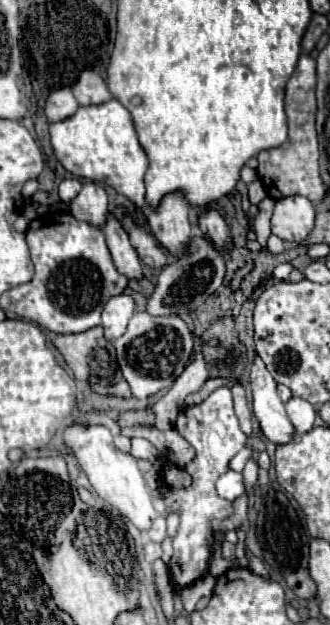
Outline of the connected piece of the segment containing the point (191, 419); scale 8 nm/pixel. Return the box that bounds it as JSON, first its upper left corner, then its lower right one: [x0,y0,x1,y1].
[162,388,246,588]

